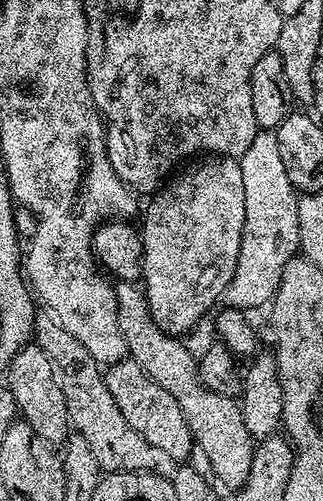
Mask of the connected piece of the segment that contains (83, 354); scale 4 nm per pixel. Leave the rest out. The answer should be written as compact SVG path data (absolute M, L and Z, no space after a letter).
M48 312L37 313L34 342L50 359L50 368L54 368L54 380L58 380L58 388L62 388L62 396L66 400L71 425L86 440L86 444L90 444L101 471L159 471L162 456L158 448L154 448L154 444L134 432L130 424L126 424L126 416L122 416L118 404L114 404L114 396L110 396L110 388L106 388L101 367L94 356L90 356L90 352L82 348L82 343L74 340L74 336L70 336L70 332L62 328L59 318Z

